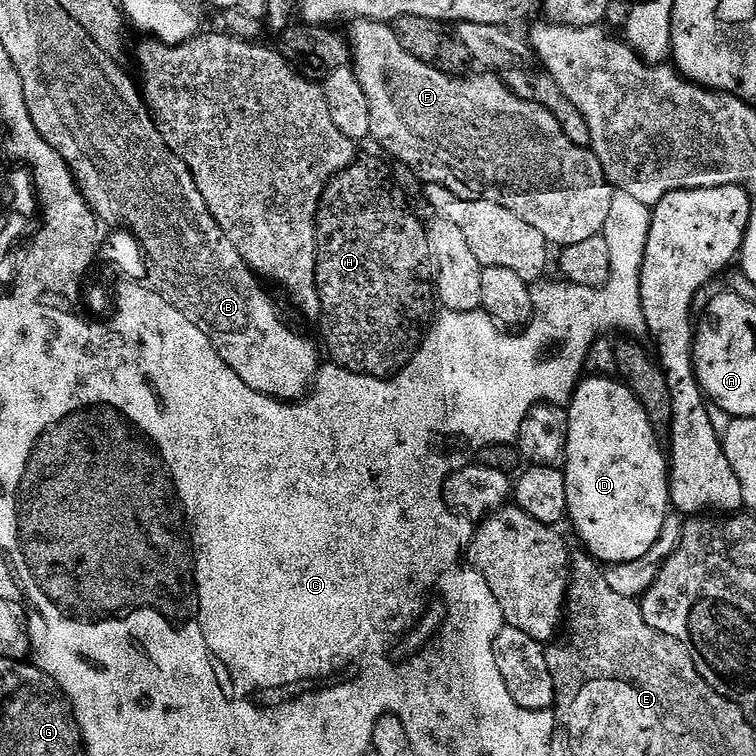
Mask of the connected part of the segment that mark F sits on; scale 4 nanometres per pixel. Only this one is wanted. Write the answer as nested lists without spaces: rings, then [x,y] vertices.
[[[353,19],[351,24],[352,29],[347,29],[346,32],[346,39],[352,49],[350,64],[356,73],[358,82],[362,82],[362,90],[366,90],[366,102],[370,102],[371,139],[377,140],[393,156],[391,158],[393,161],[410,166],[420,175],[421,180],[429,184],[441,184],[446,190],[452,191],[465,202],[485,200],[486,202],[494,202],[503,208],[509,208],[511,212],[516,212],[519,216],[523,216],[526,222],[530,222],[530,226],[534,226],[534,230],[538,230],[538,234],[542,234],[548,239],[549,245],[565,248],[566,246],[574,246],[574,242],[583,242],[586,238],[594,238],[603,233],[606,218],[610,218],[614,189],[608,183],[606,174],[602,170],[602,162],[598,162],[598,158],[593,154],[591,148],[574,146],[574,142],[570,142],[570,138],[566,138],[558,118],[554,118],[554,114],[550,114],[550,110],[538,106],[533,100],[518,98],[518,94],[510,91],[507,83],[499,75],[463,76],[449,74],[426,66],[426,62],[418,62],[418,58],[414,58],[414,54],[410,54],[402,46],[402,42],[396,36],[395,27],[389,26],[387,23],[378,20]]]

